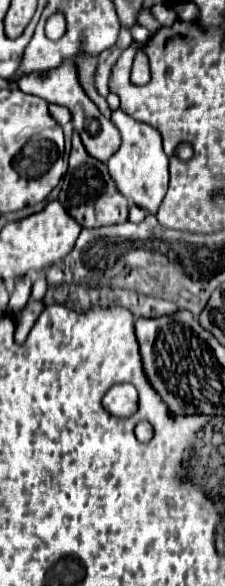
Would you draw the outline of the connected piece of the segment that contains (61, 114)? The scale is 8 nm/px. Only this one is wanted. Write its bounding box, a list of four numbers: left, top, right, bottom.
[48,103,70,125]

